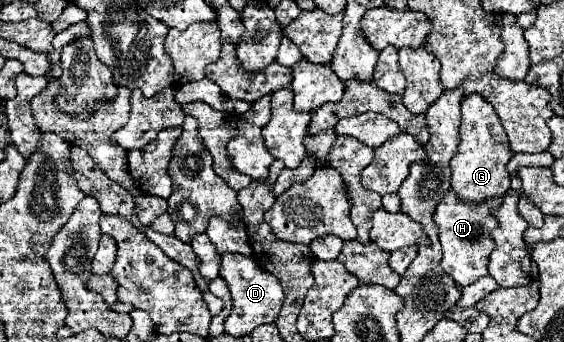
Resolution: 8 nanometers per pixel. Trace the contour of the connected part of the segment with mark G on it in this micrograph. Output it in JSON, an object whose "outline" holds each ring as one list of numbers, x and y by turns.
{"outline":[[471,93,461,101,461,145,459,153,451,159,451,187,455,193,471,203,481,203,495,195,505,195,511,185,507,163,513,157,507,135,495,109,479,95]]}

